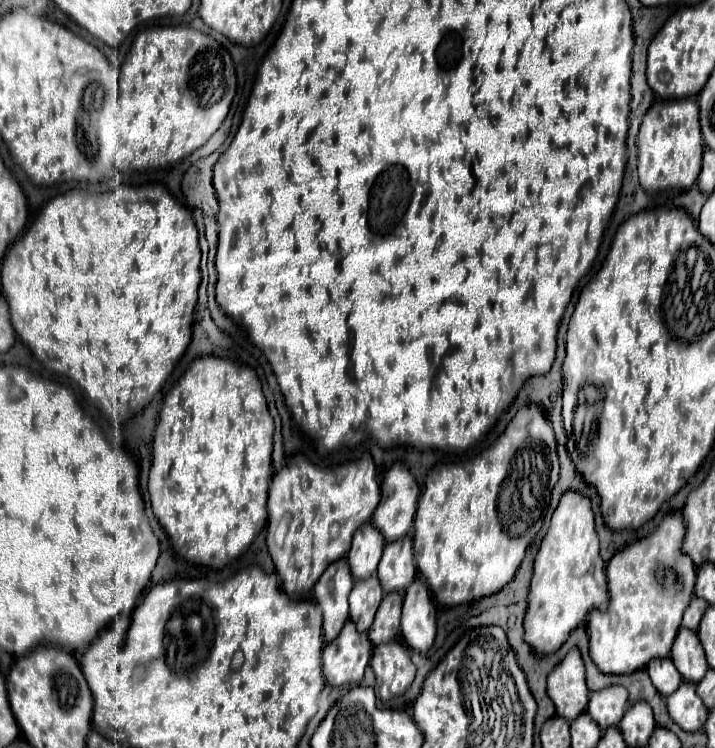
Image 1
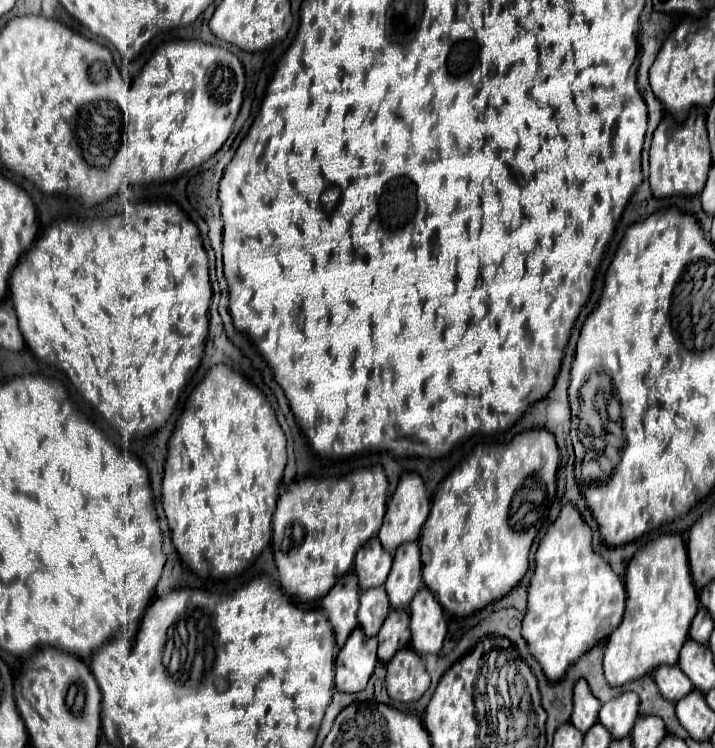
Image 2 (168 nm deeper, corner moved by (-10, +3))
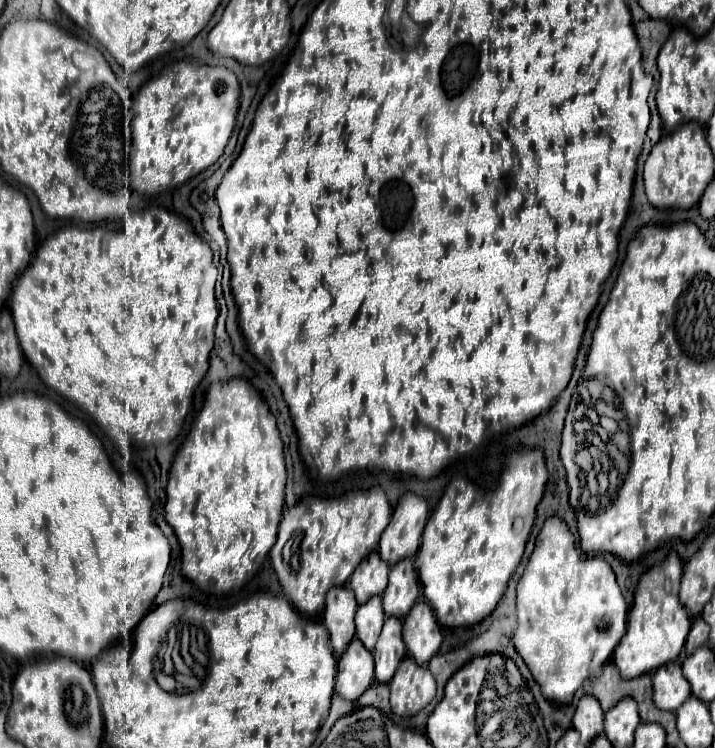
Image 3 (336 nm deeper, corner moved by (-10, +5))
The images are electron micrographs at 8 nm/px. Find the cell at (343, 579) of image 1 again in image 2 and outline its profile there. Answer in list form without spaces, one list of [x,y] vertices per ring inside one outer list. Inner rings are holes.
[[[350,570],[346,572],[346,576],[340,576],[334,588],[330,588],[330,592],[322,598],[322,608],[334,628],[336,644],[340,648],[350,636],[350,632],[358,626],[358,620],[356,620],[358,596],[360,596],[358,578]]]

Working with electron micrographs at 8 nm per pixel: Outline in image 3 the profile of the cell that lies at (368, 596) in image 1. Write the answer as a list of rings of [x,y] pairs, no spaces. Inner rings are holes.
[[[374,596],[366,604],[358,606],[356,612],[356,638],[368,648],[374,650],[374,644],[378,640],[378,634],[384,624],[384,610],[382,610],[382,598]]]

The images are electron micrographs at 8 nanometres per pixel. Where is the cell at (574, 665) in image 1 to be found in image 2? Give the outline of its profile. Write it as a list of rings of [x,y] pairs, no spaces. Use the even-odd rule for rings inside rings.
[[[578,680],[574,684],[574,712],[570,722],[580,730],[586,732],[596,720],[600,710],[600,700],[590,692],[590,686],[586,680]]]

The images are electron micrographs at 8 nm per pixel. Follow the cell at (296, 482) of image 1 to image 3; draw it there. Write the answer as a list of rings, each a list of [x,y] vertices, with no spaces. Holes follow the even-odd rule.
[[[374,486],[368,492],[350,492],[338,500],[308,496],[294,508],[286,508],[278,528],[278,540],[270,550],[270,560],[290,604],[302,614],[324,610],[326,592],[332,586],[344,586],[358,562],[362,562],[370,550],[378,550],[378,540],[388,526],[390,516],[392,506],[380,486]],[[288,542],[294,542],[298,548],[300,566],[296,570],[284,560],[284,546]]]

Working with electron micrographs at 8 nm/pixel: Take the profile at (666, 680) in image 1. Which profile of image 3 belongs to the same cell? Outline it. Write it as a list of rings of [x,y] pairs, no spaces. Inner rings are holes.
[[[668,662],[666,666],[660,666],[654,676],[654,704],[658,710],[676,712],[678,706],[690,698],[690,684],[686,682],[682,674],[680,662]]]

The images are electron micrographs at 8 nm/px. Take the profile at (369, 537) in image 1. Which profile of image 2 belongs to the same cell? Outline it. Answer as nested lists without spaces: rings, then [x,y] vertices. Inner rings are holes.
[[[370,538],[356,554],[354,572],[358,576],[360,590],[382,586],[390,572],[392,554],[386,552],[378,538]]]

